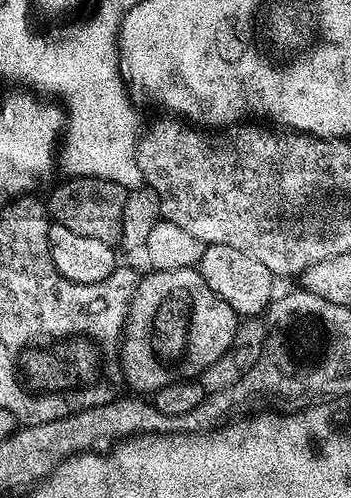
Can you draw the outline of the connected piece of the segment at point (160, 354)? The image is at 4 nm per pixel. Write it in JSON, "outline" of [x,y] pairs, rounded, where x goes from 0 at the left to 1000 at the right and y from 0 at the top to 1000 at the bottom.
{"outline":[[[564,538],[516,544],[430,544],[405,558],[393,586],[373,612],[373,633],[362,639],[345,687],[350,763],[373,773],[387,791],[439,793],[459,777],[490,773],[496,765],[538,765],[575,759],[584,743],[618,729],[670,691],[681,671],[687,639],[681,631],[584,568]]]}

